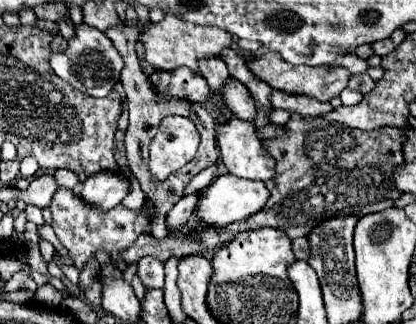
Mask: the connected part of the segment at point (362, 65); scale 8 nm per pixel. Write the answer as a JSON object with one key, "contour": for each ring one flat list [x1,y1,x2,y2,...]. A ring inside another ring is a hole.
{"contour":[[343,55,341,59,341,65,345,65,347,67,347,71,351,73,351,75,357,75,357,73,365,73,369,67,367,67,367,61,363,61,363,59,359,59,357,55]]}

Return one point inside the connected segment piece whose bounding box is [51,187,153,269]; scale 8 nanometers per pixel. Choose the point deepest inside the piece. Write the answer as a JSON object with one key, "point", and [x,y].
{"point":[83,230]}

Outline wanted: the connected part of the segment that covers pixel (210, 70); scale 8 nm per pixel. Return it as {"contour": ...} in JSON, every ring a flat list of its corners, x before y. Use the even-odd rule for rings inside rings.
{"contour":[[203,59,199,63,199,73,207,79,209,87,215,93,221,93,221,87,225,87,225,83,229,81,229,71,225,67,223,59]]}

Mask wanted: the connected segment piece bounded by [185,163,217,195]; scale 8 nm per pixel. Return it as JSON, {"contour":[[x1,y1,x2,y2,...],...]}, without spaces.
{"contour":[[217,163,209,165,209,167,207,167,207,169,203,169,201,173,197,173,197,175,191,179,191,183,187,185,185,195,187,195,187,193,193,193,193,191,203,191,203,187,205,187,205,185,209,185,215,177,217,177]]}

